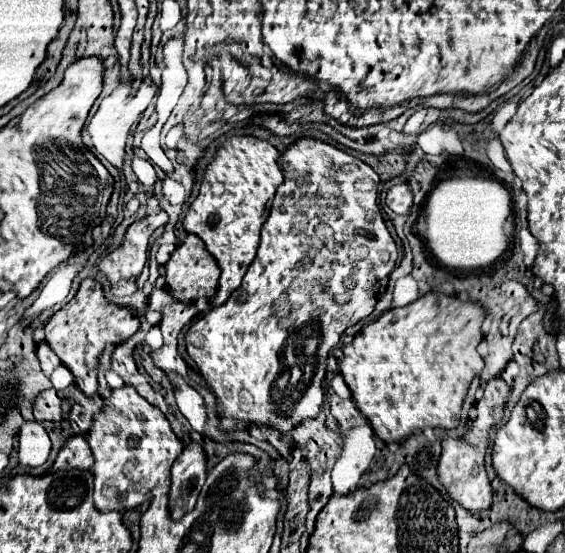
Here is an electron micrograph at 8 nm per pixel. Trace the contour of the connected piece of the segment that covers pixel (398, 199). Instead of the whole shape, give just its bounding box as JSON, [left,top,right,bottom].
[385,184,413,214]

